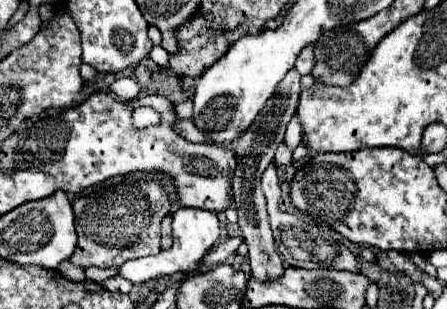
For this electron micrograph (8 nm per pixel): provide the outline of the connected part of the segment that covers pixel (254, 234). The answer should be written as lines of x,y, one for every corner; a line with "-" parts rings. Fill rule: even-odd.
291,69
283,81
275,87
275,95
265,103
263,111
259,113
259,119
255,119
255,123
239,137
237,145
235,145
235,157
237,157
237,169
233,175
233,199
235,199
235,209
239,215
239,227
243,231
243,239
249,245
249,259
251,259
251,275
255,275
255,279
259,281
271,281
277,279
283,273
283,259
281,255
275,251
275,241
271,235
271,227
269,227
269,215
265,211
265,195
261,191
261,175
267,169
267,165
273,163
273,153
275,147
283,141
287,123
291,121
295,109
297,109
297,101
299,101
299,93
301,93
301,75
297,73
297,69

